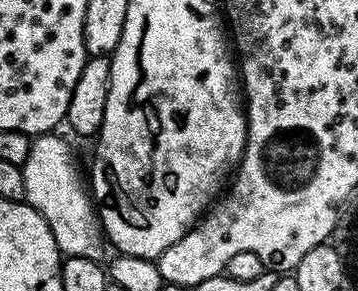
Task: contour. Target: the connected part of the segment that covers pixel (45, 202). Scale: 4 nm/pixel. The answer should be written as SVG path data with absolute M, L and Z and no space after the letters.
M57 132L43 133L31 140L28 159L21 165L26 192L25 204L31 205L48 223L50 235L56 239L58 244L59 254L101 262L103 260L104 232L99 210L96 208L96 202L88 188L87 178L85 176L82 178L82 173L78 170L78 161L74 158L73 147L64 138L58 136Z

